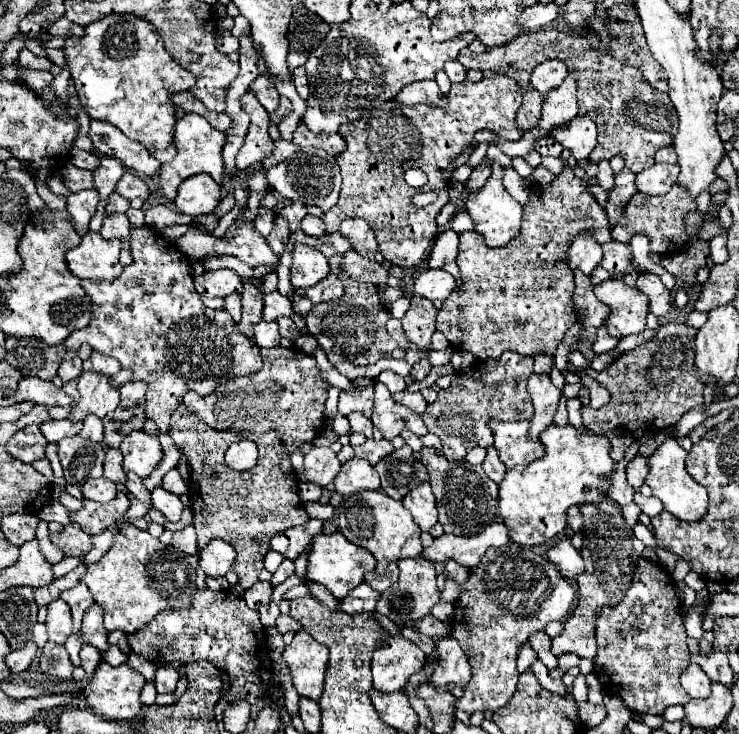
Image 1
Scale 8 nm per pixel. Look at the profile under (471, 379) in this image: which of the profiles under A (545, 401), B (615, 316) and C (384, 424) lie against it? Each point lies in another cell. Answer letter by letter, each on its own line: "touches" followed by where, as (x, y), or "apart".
A: touches (529, 397)
B: apart
C: touches (424, 423)

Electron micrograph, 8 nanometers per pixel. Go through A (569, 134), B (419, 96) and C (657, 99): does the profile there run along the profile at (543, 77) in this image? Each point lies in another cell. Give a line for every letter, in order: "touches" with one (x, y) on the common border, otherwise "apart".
A: apart
B: apart
C: touches (539, 64)

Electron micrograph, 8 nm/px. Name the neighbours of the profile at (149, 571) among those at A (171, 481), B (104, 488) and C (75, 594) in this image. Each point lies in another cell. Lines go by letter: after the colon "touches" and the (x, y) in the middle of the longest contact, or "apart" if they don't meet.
A: apart
B: apart
C: touches (88, 590)

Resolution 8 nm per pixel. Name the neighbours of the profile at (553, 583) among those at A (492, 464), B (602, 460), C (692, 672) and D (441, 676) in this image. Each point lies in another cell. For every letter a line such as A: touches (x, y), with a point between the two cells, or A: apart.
A: apart
B: touches (520, 543)
C: apart
D: touches (465, 657)

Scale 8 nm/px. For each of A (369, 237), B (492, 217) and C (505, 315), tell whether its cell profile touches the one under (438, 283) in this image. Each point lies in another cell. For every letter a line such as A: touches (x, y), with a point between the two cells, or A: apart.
A: apart
B: apart
C: touches (449, 294)

